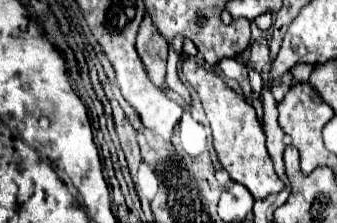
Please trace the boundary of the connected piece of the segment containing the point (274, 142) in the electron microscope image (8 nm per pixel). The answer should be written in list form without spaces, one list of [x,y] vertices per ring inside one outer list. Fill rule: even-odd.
[[[262,90],[262,106],[264,106],[264,132],[266,132],[266,146],[270,152],[270,158],[274,162],[276,174],[280,176],[282,182],[288,180],[286,170],[284,170],[284,160],[282,160],[282,152],[284,152],[284,142],[282,136],[284,132],[280,132],[280,126],[276,122],[278,112],[276,112],[276,100],[274,96],[270,96],[270,90]]]

